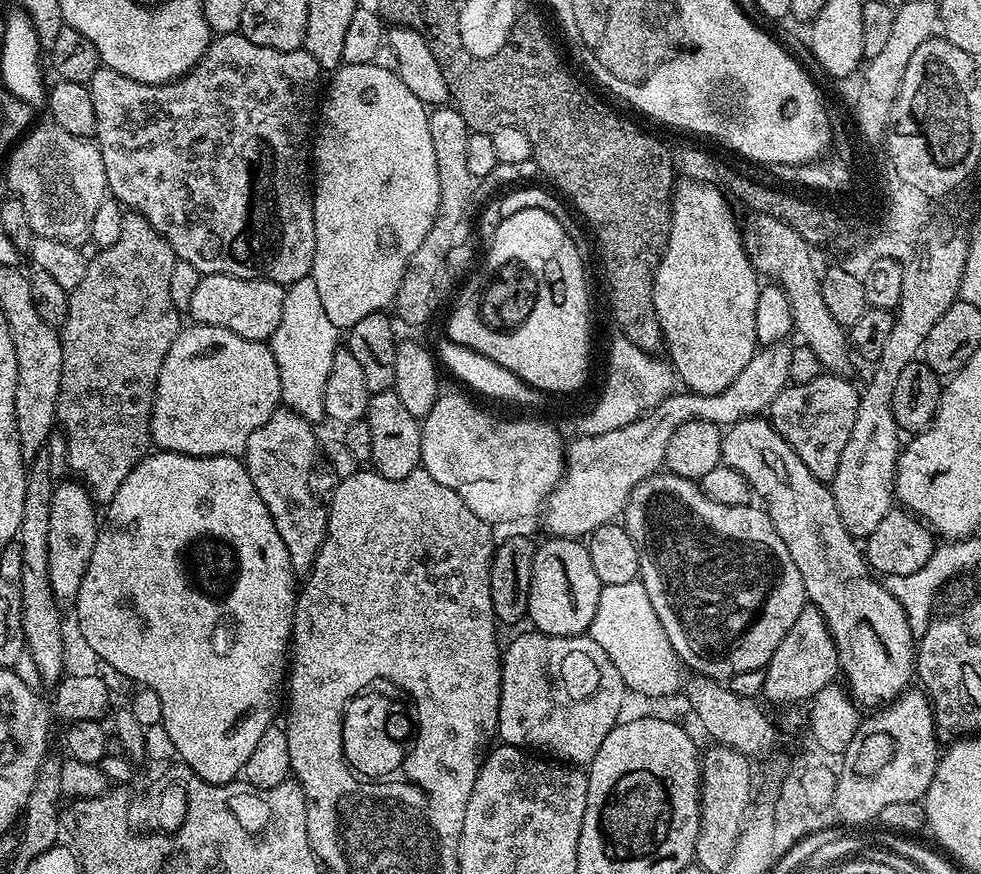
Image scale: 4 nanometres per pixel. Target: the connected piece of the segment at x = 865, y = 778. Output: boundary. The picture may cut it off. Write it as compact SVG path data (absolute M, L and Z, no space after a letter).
M907 689L891 703L865 715L836 772L834 804L840 808L844 823L875 821L883 806L921 801L933 781L939 757L933 708L923 691Z

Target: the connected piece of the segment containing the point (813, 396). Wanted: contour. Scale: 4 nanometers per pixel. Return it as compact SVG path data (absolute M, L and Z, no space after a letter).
M822 374L814 378L814 382L789 383L788 387L778 394L778 398L774 398L770 409L770 419L778 434L782 434L794 454L798 454L802 462L806 462L806 470L810 470L814 478L825 482L831 482L834 474L838 474L838 458L842 458L842 450L846 450L846 442L850 442L850 430L854 430L854 417L858 415L860 401L858 388L836 375L840 374Z

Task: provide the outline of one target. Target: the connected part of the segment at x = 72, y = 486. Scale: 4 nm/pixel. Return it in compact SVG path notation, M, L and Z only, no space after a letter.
M71 479L55 485L50 510L49 578L53 594L60 602L75 601L82 586L82 578L86 578L86 566L90 566L90 554L94 554L98 531L98 505L93 500L91 491L83 483Z

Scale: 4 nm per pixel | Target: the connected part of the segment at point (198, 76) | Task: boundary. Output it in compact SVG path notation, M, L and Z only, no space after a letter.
M225 32L217 35L212 43L208 45L206 54L198 61L195 68L190 69L186 75L180 76L176 80L171 80L169 84L147 84L146 82L138 82L134 78L126 78L122 74L118 74L109 68L100 67L94 74L94 78L88 81L87 85L90 90L90 98L94 102L94 116L96 118L94 143L100 148L102 166L106 166L106 182L108 183L111 199L119 200L125 209L141 212L150 222L150 226L154 226L154 230L158 230L158 234L162 234L162 238L166 238L166 242L170 242L170 246L174 250L177 260L190 262L190 266L194 266L202 274L226 274L227 276L246 278L247 280L269 280L275 284L282 284L285 286L294 284L298 282L299 279L306 278L312 271L314 250L316 249L314 210L312 209L313 185L310 183L310 137L314 132L314 117L318 112L318 93L322 88L320 76L322 76L322 70L318 66L318 62L314 62L314 58L310 58L310 54L304 51L303 48L290 50L289 52L270 50L270 46L254 46L254 42L250 42L250 38L241 36L239 32Z

